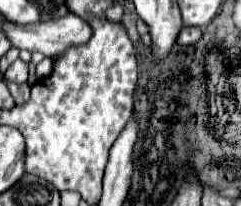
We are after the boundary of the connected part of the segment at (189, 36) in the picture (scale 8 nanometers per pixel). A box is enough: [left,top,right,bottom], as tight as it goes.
[179,26,201,46]

